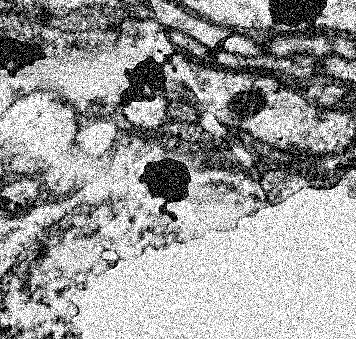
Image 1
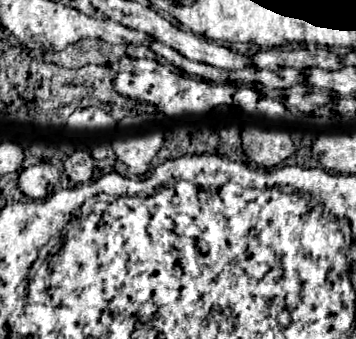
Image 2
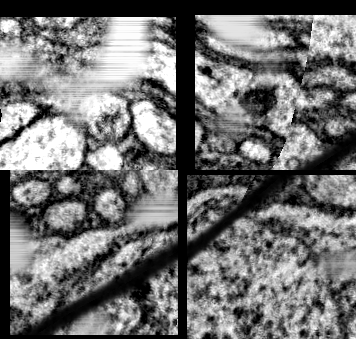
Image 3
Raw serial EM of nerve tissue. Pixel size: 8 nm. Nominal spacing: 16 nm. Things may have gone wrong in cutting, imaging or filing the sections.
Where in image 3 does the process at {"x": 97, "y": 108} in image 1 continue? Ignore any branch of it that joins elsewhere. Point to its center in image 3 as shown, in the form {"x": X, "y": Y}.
{"x": 105, "y": 116}

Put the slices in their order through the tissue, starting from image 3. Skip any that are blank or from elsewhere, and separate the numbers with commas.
3, 2, 1

